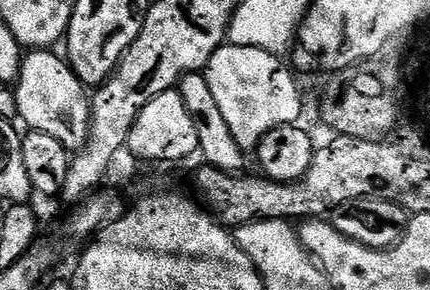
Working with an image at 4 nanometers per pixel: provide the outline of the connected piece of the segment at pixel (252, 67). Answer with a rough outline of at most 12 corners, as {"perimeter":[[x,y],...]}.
{"perimeter":[[223,45],[204,72],[232,137],[257,148],[298,123],[295,72],[273,51]]}

